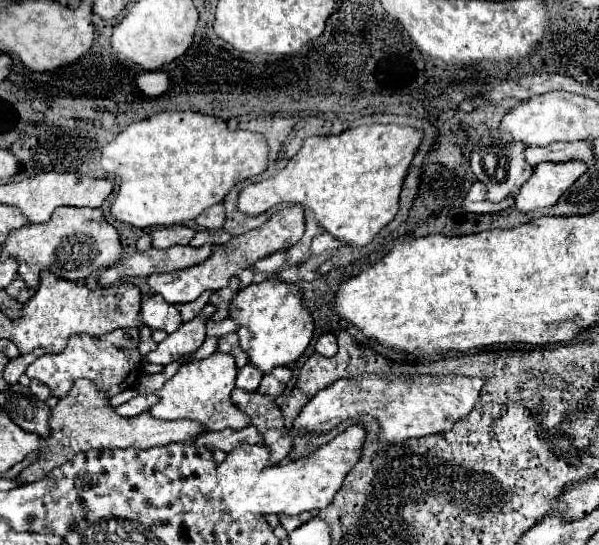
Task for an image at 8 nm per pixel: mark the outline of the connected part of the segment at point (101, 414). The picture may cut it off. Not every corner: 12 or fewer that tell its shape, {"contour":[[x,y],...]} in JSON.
{"contour":[[90,380],[74,382],[50,416],[36,482],[92,448],[192,442],[198,422],[144,412],[122,418]]}

